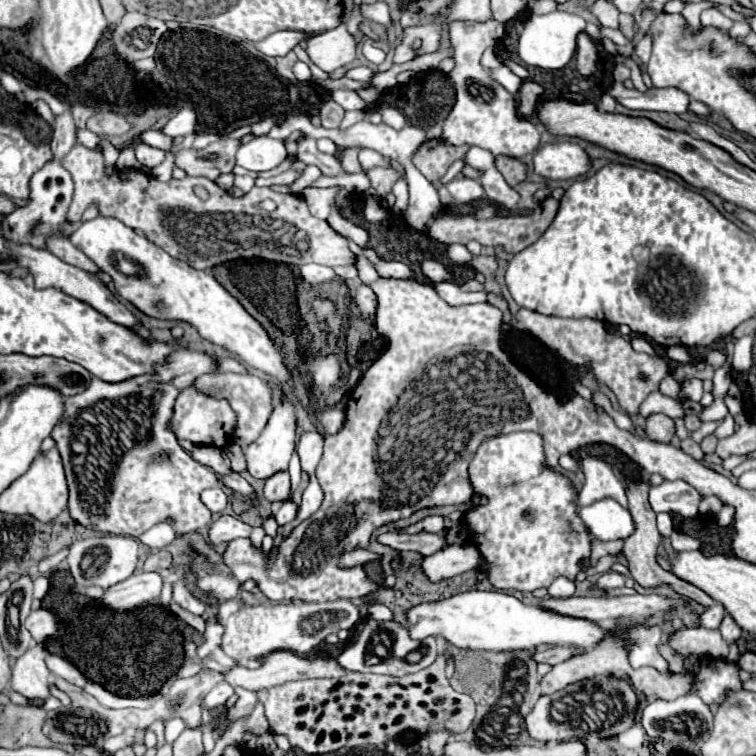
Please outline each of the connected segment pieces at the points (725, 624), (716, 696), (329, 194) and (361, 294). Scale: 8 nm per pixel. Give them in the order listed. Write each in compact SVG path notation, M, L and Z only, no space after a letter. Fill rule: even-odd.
M723 616L721 620L721 626L719 626L719 632L723 636L723 640L727 642L733 642L733 640L739 640L743 636L743 630L731 620L731 616Z
M707 658L701 666L701 672L695 674L693 694L697 694L705 704L721 704L725 700L725 690L741 690L741 680L737 676L737 666L715 668L717 660ZM709 664L709 666L707 666Z
M307 188L305 200L307 200L309 212L313 216L325 220L329 216L329 208L331 208L331 202L335 198L335 192L337 192L337 188L323 188L323 190Z
M359 286L359 288L353 292L353 300L357 302L357 308L359 308L359 312L361 312L365 318L373 318L377 300L375 300L375 294L373 294L371 288Z

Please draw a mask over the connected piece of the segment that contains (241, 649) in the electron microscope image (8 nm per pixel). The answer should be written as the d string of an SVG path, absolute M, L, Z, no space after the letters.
M351 600L335 602L289 602L271 606L243 606L237 614L229 616L223 636L223 650L233 660L263 658L275 650L289 650L305 654L319 646L329 634L337 634L343 628L351 628L359 620L359 610Z

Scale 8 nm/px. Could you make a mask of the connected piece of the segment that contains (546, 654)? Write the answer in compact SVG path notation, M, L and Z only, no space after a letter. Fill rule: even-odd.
M543 648L543 650L537 650L537 652L533 652L533 662L537 662L537 664L541 664L541 662L545 662L545 664L559 664L559 662L563 662L563 660L567 660L569 656L573 656L573 654L579 654L579 652L583 652L583 650L579 650L579 648Z

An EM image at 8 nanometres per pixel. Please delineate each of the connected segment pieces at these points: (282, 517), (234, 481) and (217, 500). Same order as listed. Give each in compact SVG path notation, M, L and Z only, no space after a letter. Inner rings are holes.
M283 502L283 504L281 504L281 510L275 514L275 520L277 520L279 526L283 526L283 524L295 520L295 516L297 516L297 506L295 506L295 502Z
M239 474L223 476L221 482L223 482L223 486L227 486L227 488L229 488L231 492L235 492L235 494L243 494L243 496L251 496L251 494L253 494L251 486L249 486L247 482L243 482L243 478L241 478Z
M215 486L215 488L209 488L209 490L201 492L201 500L213 514L221 514L227 508L227 504L229 504L229 498L223 492L221 486Z

